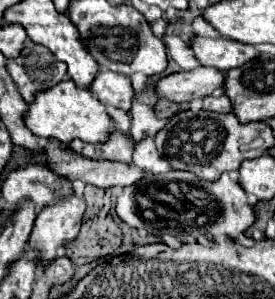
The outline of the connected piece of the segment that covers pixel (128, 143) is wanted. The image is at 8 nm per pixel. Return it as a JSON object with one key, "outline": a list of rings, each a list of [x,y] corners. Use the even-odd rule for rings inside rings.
{"outline":[[[115,130],[105,144],[85,144],[81,140],[73,140],[69,148],[75,154],[81,154],[91,160],[95,158],[95,160],[111,160],[111,162],[131,162],[135,142],[131,136],[125,136],[119,130]]]}

